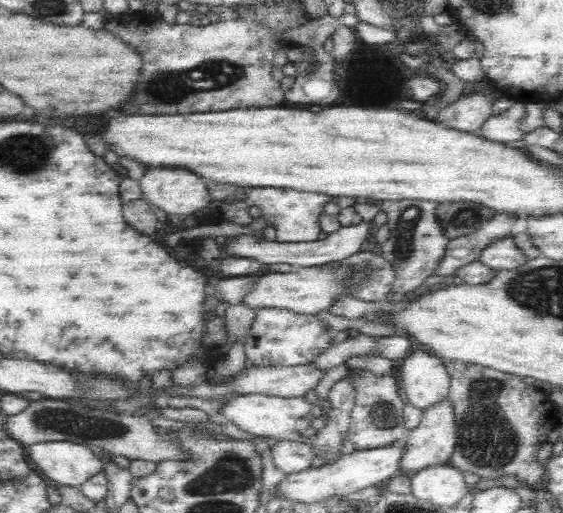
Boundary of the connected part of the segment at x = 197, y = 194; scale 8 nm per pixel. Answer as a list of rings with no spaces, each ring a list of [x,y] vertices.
[[[168,167],[147,169],[138,180],[138,184],[140,184],[140,192],[142,192],[141,198],[146,200],[150,206],[164,211],[168,216],[192,215],[198,209],[207,207],[208,202],[212,200],[204,179],[186,169],[169,169]]]

